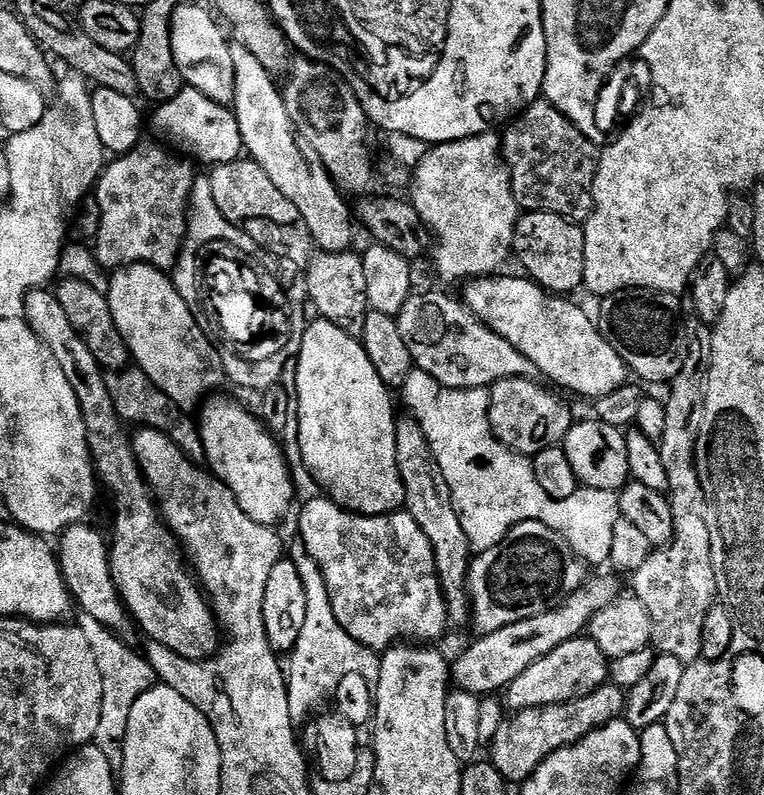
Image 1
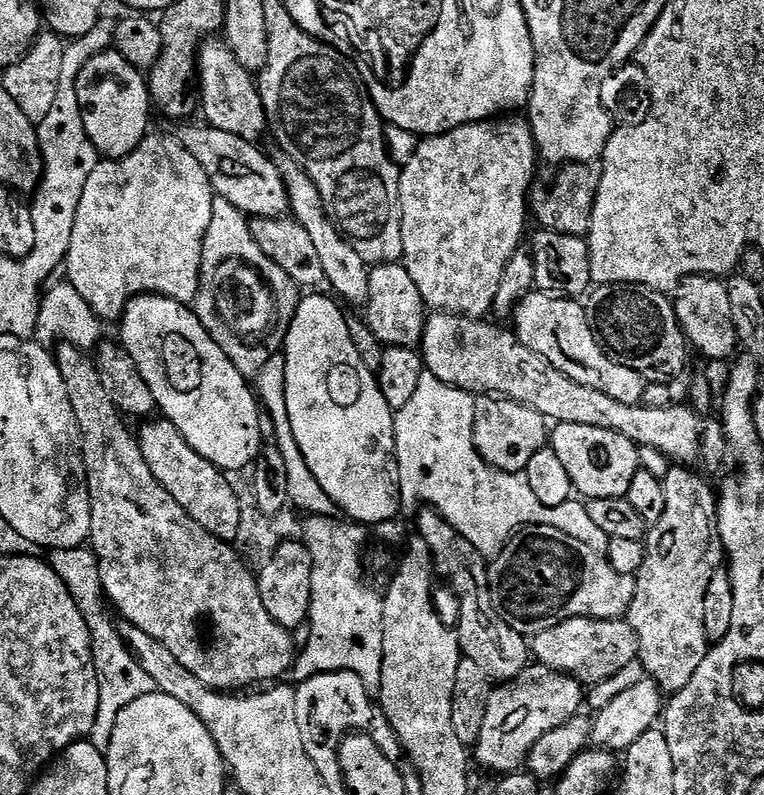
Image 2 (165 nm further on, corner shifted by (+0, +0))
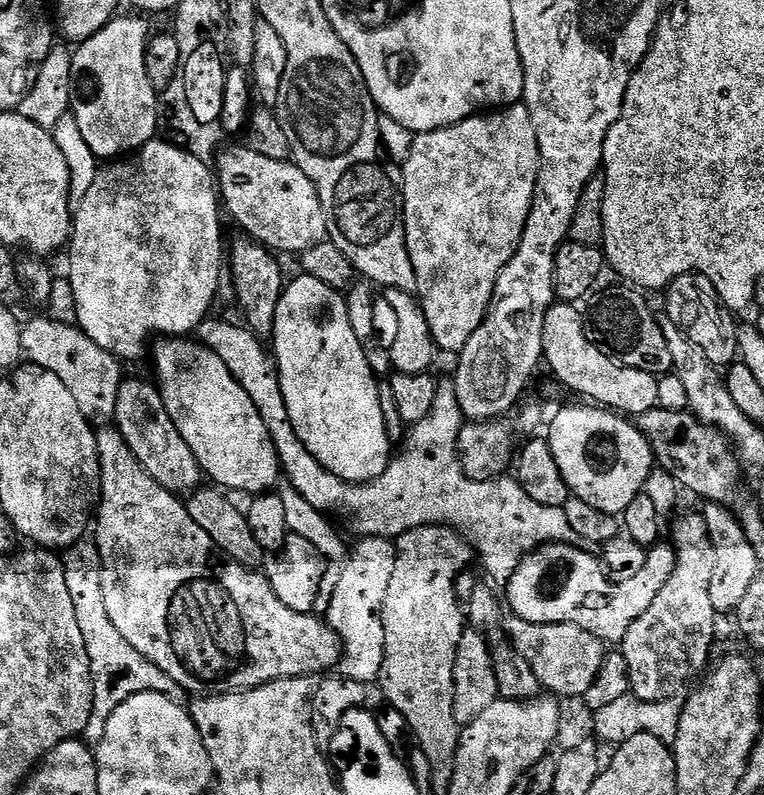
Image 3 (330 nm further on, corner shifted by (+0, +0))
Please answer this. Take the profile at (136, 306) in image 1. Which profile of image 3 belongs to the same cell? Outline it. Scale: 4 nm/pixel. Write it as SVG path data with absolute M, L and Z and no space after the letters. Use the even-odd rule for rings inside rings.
M162 338L150 350L150 360L156 367L155 383L160 390L160 397L174 422L178 434L190 446L194 458L200 463L200 471L208 476L213 485L232 492L252 492L263 494L275 489L276 478L281 474L280 459L274 450L274 442L254 406L250 394L226 370L226 362L218 358L211 350L192 338Z

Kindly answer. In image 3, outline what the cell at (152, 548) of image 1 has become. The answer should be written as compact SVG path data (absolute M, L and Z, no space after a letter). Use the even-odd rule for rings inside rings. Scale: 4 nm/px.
M104 426L96 432L96 446L98 448L98 458L100 459L100 494L98 497L98 507L94 513L94 543L100 555L100 573L102 574L102 602L106 602L106 614L110 614L110 622L114 622L118 634L138 650L138 654L145 656L162 674L166 674L175 682L178 687L183 688L185 693L193 697L221 696L231 692L245 692L251 688L257 688L263 684L269 684L275 680L285 680L295 676L315 677L317 674L328 674L337 667L342 655L342 649L336 635L331 628L327 627L321 617L306 612L295 612L290 610L290 606L285 606L278 594L270 586L267 575L263 571L244 568L240 564L228 559L222 550L190 518L187 503L177 493L167 492L165 488L158 486L156 482L144 470L139 462L130 454L130 446L122 438L122 434L116 431L115 427Z

